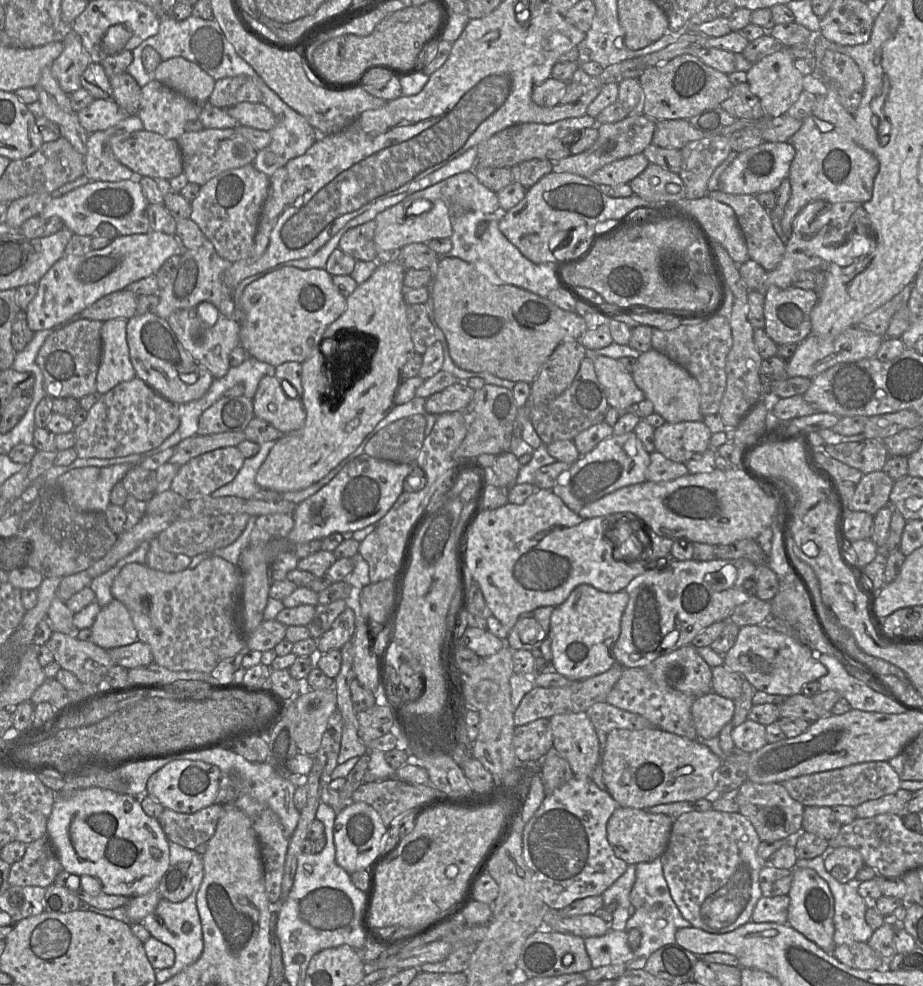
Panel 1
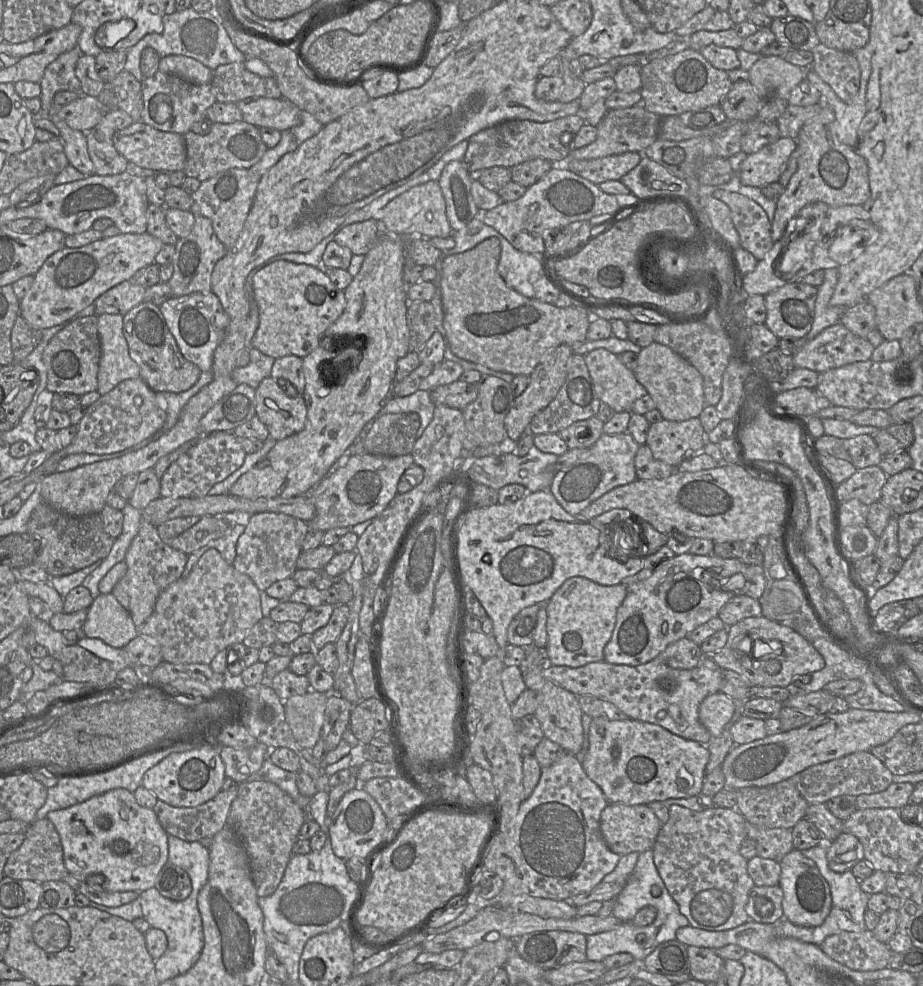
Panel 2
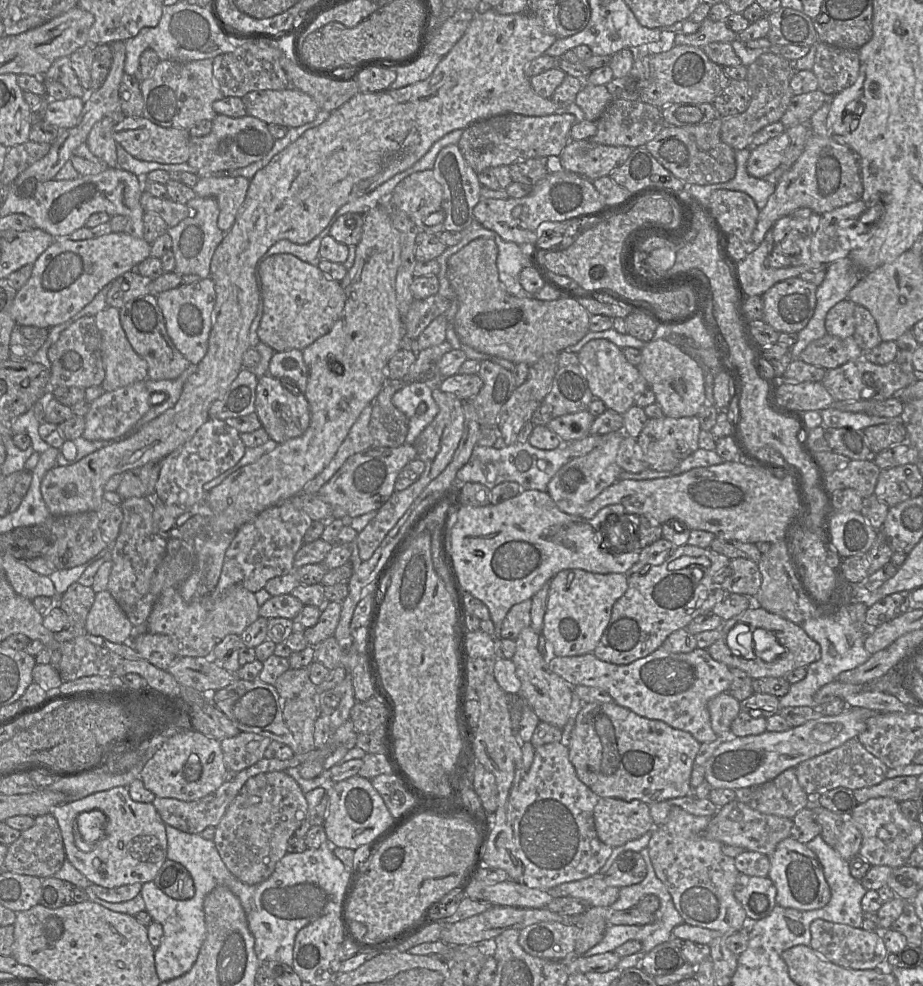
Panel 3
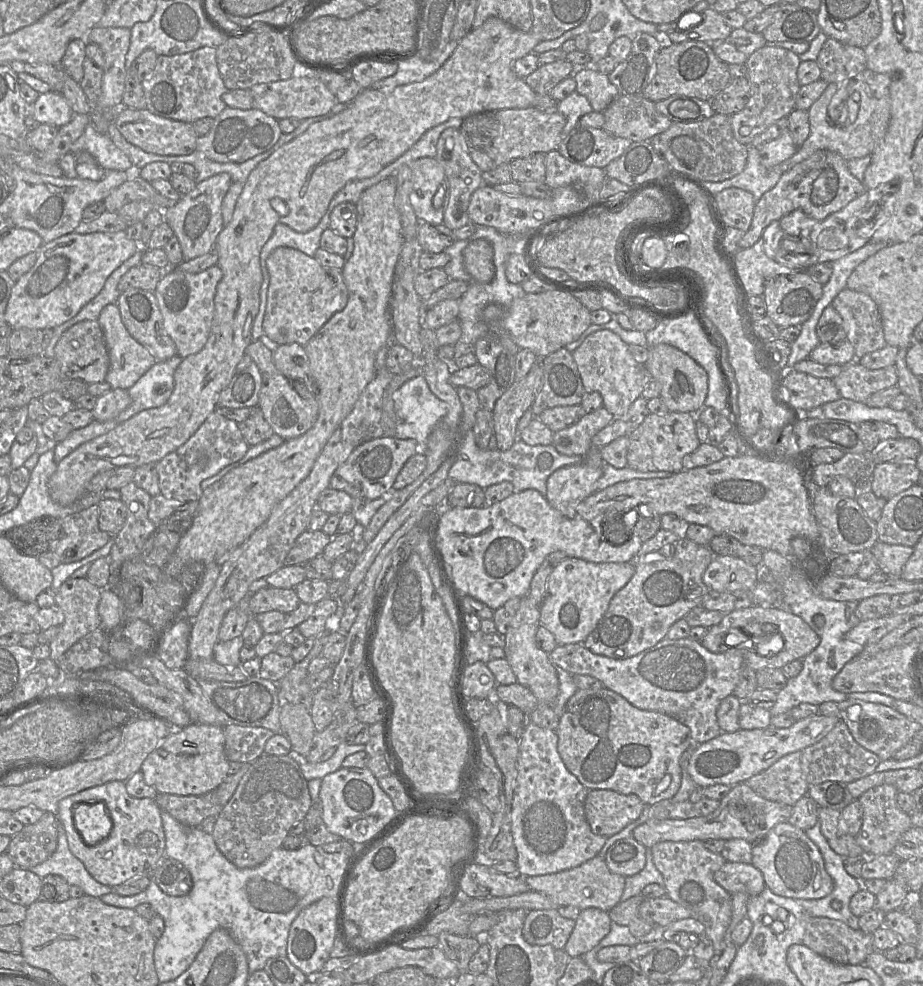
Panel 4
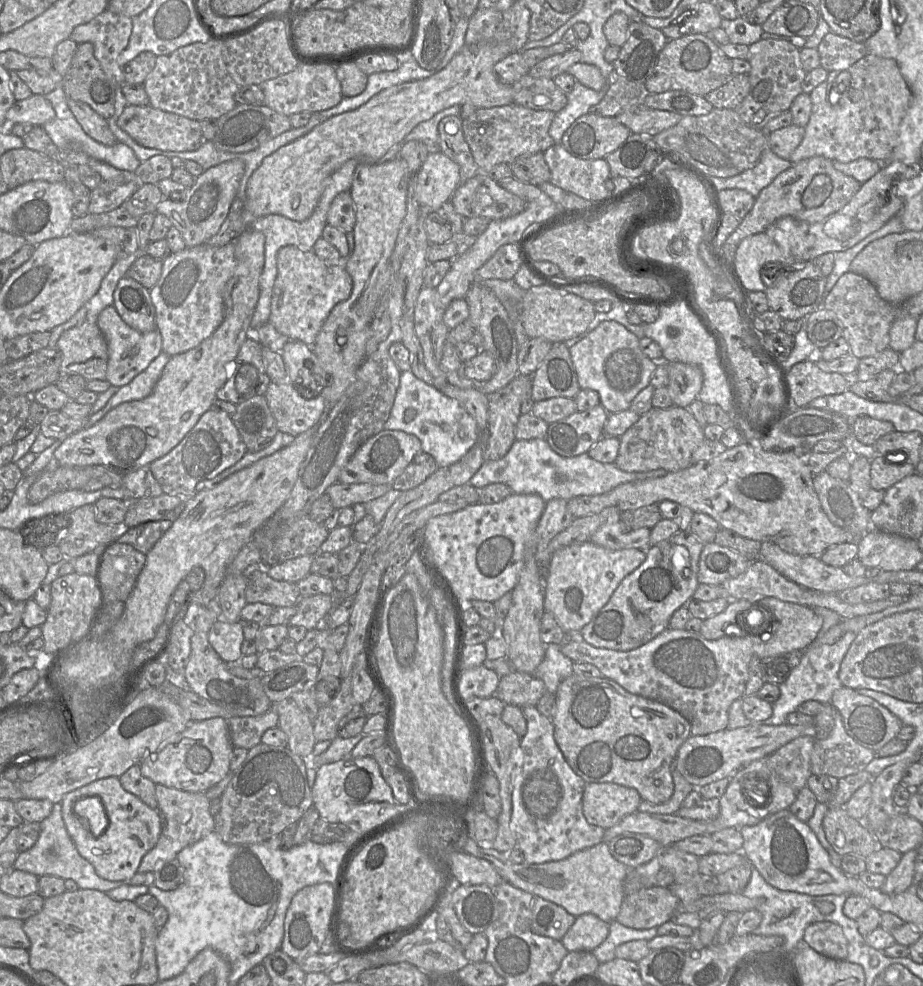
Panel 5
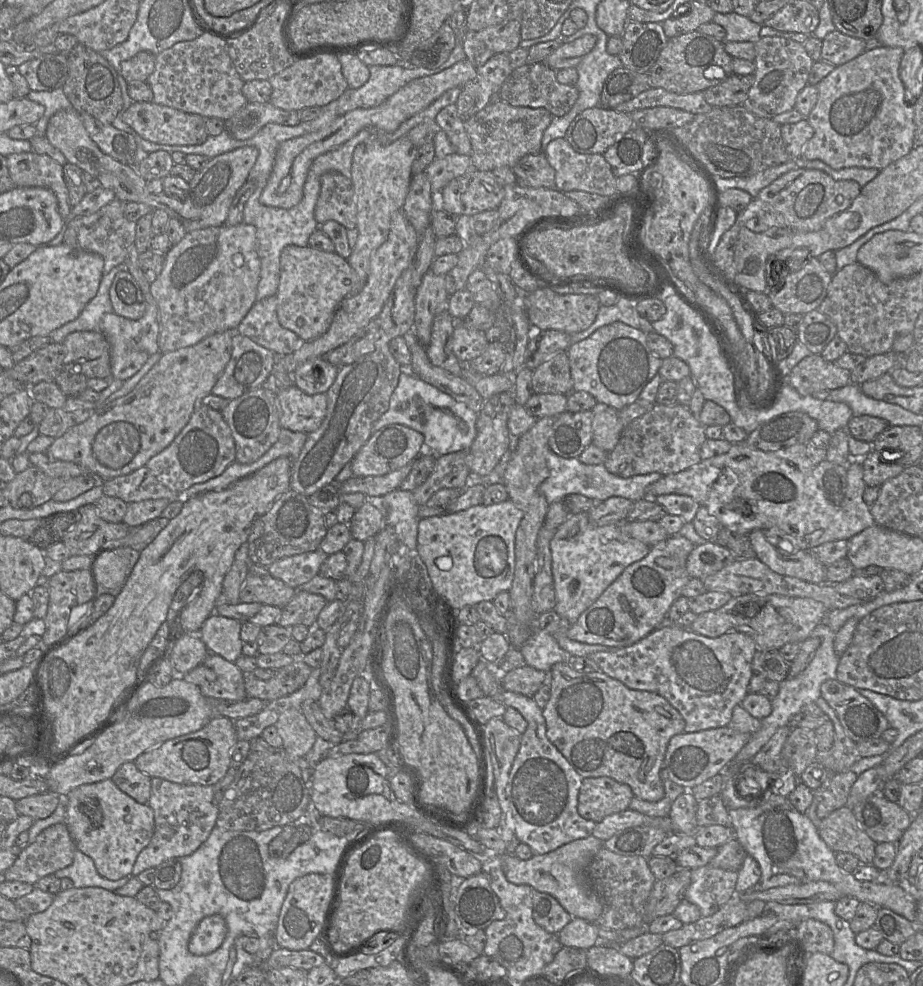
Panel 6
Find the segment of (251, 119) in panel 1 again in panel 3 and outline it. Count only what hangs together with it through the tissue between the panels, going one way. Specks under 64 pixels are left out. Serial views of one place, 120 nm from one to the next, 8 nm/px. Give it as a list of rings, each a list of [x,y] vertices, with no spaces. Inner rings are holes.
[[[288,87],[283,90],[258,90],[242,97],[247,115],[266,124],[295,128],[312,122],[320,110],[308,94]]]

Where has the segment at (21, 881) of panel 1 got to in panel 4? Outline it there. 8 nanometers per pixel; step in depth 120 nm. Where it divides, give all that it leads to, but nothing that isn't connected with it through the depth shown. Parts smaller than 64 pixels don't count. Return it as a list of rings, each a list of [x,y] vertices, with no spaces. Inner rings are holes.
[[[44,812],[38,822],[12,836],[7,854],[15,867],[29,869],[47,860],[57,848],[58,825],[56,814]]]

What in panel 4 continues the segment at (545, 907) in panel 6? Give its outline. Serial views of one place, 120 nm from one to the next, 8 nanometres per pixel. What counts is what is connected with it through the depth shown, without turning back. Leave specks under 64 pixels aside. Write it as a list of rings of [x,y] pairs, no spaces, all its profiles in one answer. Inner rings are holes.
[[[557,909],[530,910],[522,935],[531,945],[551,945],[564,949],[574,926],[575,920],[563,917]]]

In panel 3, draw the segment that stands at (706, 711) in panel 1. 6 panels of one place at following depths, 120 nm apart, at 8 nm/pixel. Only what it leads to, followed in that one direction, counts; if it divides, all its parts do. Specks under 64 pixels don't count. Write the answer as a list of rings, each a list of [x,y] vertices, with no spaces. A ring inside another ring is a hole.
[[[723,692],[708,702],[711,726],[718,737],[729,737],[732,722],[740,712],[740,702],[729,692]]]

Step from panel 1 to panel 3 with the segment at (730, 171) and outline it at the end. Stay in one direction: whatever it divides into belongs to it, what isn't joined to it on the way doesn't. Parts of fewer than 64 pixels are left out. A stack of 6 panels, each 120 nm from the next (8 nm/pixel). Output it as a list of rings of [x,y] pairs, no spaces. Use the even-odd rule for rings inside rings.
[[[787,132],[768,140],[751,151],[747,172],[755,178],[765,178],[783,162],[790,138]]]

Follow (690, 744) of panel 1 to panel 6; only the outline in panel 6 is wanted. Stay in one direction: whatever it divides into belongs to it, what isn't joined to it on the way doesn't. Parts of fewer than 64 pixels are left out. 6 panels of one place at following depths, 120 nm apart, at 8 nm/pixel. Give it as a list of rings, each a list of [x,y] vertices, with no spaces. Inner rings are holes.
[[[559,662],[549,671],[548,683],[551,694],[542,710],[546,721],[546,735],[581,777],[610,777],[627,784],[634,796],[642,800],[661,800],[665,792],[660,771],[670,739],[685,730],[682,715],[661,695],[630,689],[602,671],[579,672],[568,663]]]

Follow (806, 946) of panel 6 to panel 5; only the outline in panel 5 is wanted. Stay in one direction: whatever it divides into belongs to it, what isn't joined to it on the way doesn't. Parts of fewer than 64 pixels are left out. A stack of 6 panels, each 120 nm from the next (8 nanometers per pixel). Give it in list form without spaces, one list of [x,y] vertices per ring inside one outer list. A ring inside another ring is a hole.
[[[820,921],[810,924],[804,931],[803,943],[827,958],[846,960],[848,940],[837,923]]]

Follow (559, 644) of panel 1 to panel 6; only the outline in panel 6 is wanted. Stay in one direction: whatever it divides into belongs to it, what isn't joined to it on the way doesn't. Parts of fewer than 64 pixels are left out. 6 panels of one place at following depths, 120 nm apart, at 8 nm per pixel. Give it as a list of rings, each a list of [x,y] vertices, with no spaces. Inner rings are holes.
[[[586,512],[570,514],[557,528],[550,542],[552,557],[552,575],[556,595],[555,611],[570,624],[576,622],[579,616],[592,605],[605,589],[611,585],[629,565],[644,558],[650,551],[650,546],[631,537],[626,532],[626,523],[606,526],[594,526],[589,521]]]

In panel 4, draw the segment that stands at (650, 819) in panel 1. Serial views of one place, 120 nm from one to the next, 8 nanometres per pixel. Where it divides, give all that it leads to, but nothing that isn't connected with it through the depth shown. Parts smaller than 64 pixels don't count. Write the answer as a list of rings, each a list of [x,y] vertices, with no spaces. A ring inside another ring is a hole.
[[[608,789],[588,791],[584,804],[591,830],[606,838],[636,821],[645,806],[635,794],[624,795]]]

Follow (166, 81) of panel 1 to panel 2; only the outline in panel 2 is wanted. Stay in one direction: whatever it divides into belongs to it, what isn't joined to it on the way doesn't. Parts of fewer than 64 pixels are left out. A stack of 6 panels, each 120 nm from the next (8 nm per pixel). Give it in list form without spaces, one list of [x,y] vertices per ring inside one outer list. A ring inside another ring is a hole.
[[[183,55],[161,57],[158,71],[178,76],[193,84],[211,84],[213,71],[194,58]]]

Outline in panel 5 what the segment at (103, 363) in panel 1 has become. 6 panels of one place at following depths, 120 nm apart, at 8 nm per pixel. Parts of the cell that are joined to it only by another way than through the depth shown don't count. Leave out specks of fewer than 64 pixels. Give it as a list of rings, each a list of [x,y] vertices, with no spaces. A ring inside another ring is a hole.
[[[114,306],[103,309],[96,323],[108,345],[106,380],[114,387],[119,388],[130,383],[162,352],[162,338],[157,329],[141,333],[129,327]]]

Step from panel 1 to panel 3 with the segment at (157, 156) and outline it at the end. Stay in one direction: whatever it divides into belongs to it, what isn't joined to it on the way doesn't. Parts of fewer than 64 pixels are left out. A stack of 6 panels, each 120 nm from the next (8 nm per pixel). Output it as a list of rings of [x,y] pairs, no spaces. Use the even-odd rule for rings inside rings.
[[[126,116],[113,127],[113,139],[134,158],[161,164],[180,164],[189,159],[189,130],[161,127],[141,117]]]

